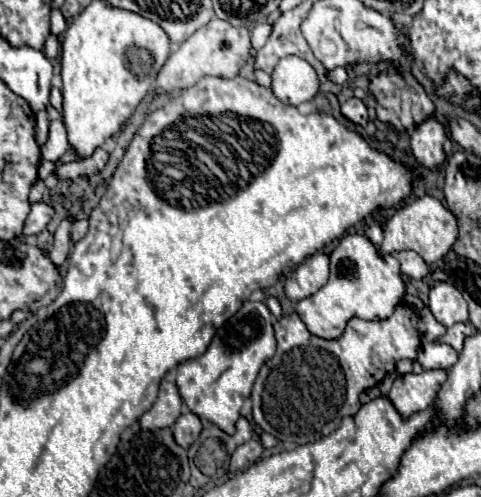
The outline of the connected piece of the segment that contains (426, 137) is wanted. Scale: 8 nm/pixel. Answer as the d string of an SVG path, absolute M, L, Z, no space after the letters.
M430 116L416 126L410 140L410 148L420 164L428 168L438 168L444 162L444 150L442 150L444 140L446 140L444 126L434 116Z

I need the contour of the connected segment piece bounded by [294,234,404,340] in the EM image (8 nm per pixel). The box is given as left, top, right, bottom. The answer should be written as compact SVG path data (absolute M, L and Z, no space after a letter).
M346 234L344 238L340 238L340 244L332 250L330 254L330 280L326 282L326 286L322 286L316 294L302 298L294 304L294 310L298 312L298 316L302 318L302 322L306 324L306 328L320 338L336 338L340 336L340 332L344 332L344 324L352 318L358 316L362 320L384 320L392 314L392 308L396 308L396 304L402 302L404 296L404 282L400 276L400 264L394 256L380 256L376 246L360 234Z

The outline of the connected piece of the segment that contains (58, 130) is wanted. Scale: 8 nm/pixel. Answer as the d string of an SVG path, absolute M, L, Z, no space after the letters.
M52 120L50 122L50 136L46 146L42 148L42 158L44 160L58 160L66 150L70 148L70 142L66 138L66 128L62 120Z

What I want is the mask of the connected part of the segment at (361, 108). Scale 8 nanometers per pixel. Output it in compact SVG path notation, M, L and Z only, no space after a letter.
M358 98L346 100L346 102L342 104L342 114L344 114L348 120L352 120L352 122L356 122L356 124L360 124L360 126L366 126L366 122L368 122L366 106L364 106L364 102L358 100Z

